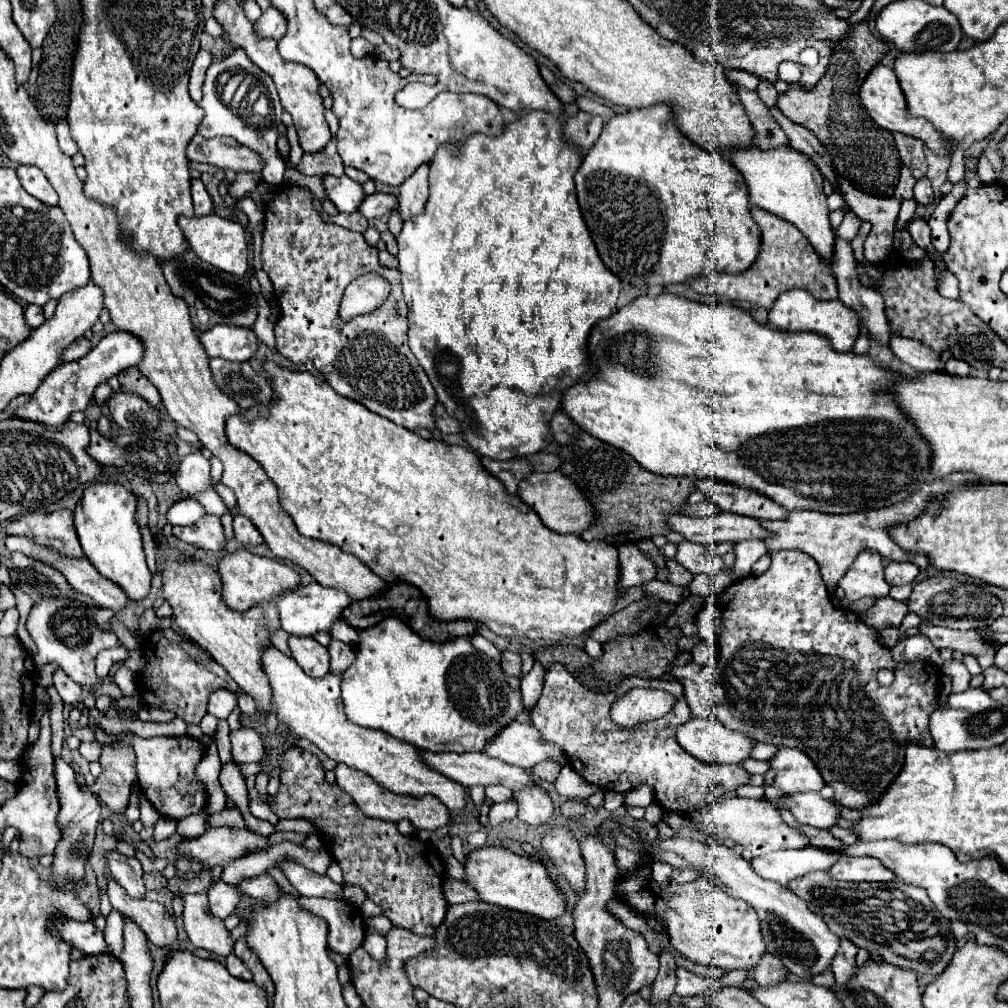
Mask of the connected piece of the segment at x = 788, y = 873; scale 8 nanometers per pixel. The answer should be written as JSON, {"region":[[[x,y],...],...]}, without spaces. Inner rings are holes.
{"region":[[[806,846],[800,850],[782,850],[750,860],[754,872],[766,880],[778,884],[788,884],[794,878],[800,878],[814,870],[826,870],[834,864],[834,856],[824,856],[818,848]]]}

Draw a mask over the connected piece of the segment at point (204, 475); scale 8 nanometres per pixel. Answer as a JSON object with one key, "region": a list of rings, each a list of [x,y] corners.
{"region":[[[192,452],[184,456],[182,462],[178,464],[174,480],[178,488],[186,494],[196,494],[200,490],[206,490],[212,486],[210,462],[200,452]]]}

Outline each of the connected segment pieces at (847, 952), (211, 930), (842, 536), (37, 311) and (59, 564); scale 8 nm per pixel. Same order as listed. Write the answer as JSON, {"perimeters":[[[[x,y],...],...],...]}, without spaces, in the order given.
{"perimeters":[[[[848,938],[840,940],[840,950],[832,960],[832,972],[834,972],[836,984],[842,984],[848,978],[852,978],[856,968],[856,952],[858,952],[858,946],[854,942],[848,942]]],[[[172,894],[172,898],[182,900],[182,918],[188,932],[188,938],[194,946],[214,952],[218,956],[228,956],[232,952],[234,942],[224,928],[224,922],[210,914],[206,894]]],[[[950,474],[948,478],[934,480],[932,484],[924,484],[916,494],[910,494],[904,502],[898,502],[898,504],[892,504],[892,506],[880,508],[880,510],[868,510],[868,512],[858,512],[858,514],[824,514],[824,512],[814,512],[814,510],[794,510],[794,512],[788,512],[788,518],[782,518],[782,520],[758,520],[758,522],[760,522],[760,526],[764,526],[770,532],[770,536],[764,538],[770,554],[780,552],[780,550],[800,550],[800,552],[812,556],[818,562],[822,578],[828,588],[836,586],[838,578],[848,570],[848,566],[852,564],[856,554],[864,548],[876,550],[882,556],[892,558],[892,560],[912,560],[914,564],[918,564],[920,575],[912,582],[912,585],[915,586],[925,577],[926,568],[930,566],[928,558],[924,554],[910,554],[910,552],[902,550],[886,534],[886,528],[894,526],[894,524],[910,522],[912,518],[920,516],[920,512],[926,508],[928,498],[932,498],[932,496],[944,498],[950,490],[956,490],[960,484],[972,482],[972,480],[978,480],[978,478],[974,478],[972,474]]],[[[28,304],[28,306],[24,308],[24,318],[26,318],[26,322],[28,322],[30,328],[38,328],[38,326],[44,324],[42,308],[36,306],[36,304]]],[[[8,536],[8,538],[6,538],[6,548],[8,548],[10,552],[22,552],[22,554],[26,554],[26,556],[30,556],[30,558],[36,558],[36,560],[40,560],[40,562],[44,562],[44,564],[50,564],[52,568],[56,568],[58,572],[62,572],[62,574],[66,576],[66,580],[72,584],[74,590],[78,590],[78,592],[90,596],[100,608],[106,608],[106,610],[112,610],[114,614],[120,614],[120,612],[126,610],[126,606],[130,606],[130,600],[128,600],[128,596],[124,594],[124,590],[120,590],[120,586],[114,586],[112,580],[102,578],[102,574],[96,572],[96,568],[88,562],[88,558],[80,558],[80,560],[68,558],[68,556],[62,556],[60,552],[40,548],[38,544],[34,544],[34,542],[28,540],[28,538],[22,538],[22,536]]]]}

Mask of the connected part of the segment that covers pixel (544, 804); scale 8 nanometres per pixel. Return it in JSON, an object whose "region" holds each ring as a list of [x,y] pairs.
{"region":[[[528,786],[528,790],[516,790],[514,802],[518,804],[518,818],[528,824],[546,824],[552,816],[552,800],[542,786]]]}

